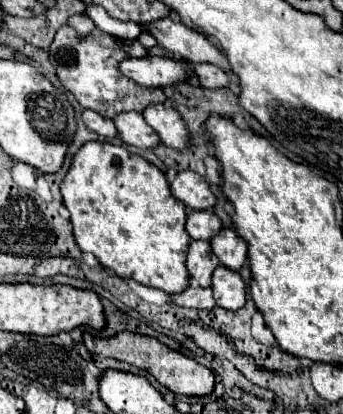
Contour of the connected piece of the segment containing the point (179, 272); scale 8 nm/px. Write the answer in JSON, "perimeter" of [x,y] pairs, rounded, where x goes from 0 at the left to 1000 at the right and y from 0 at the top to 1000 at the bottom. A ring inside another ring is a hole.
{"perimeter":[[[262,341],[222,370],[175,461],[204,510],[227,597],[245,611],[268,611],[315,655],[356,674],[391,674],[408,688],[472,698],[496,713],[531,708],[554,688],[554,664],[542,655],[542,606],[554,592],[554,568],[536,553],[542,495],[507,481],[484,423],[455,399],[379,370],[367,355]]]}

